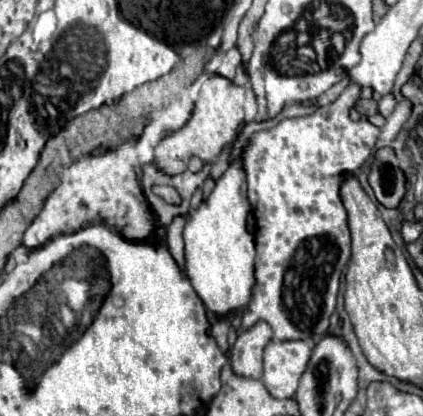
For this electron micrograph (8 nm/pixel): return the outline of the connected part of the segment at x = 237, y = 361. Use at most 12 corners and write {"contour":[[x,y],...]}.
{"contour":[[264,321],[240,333],[232,371],[260,379],[262,353],[272,339]]}

